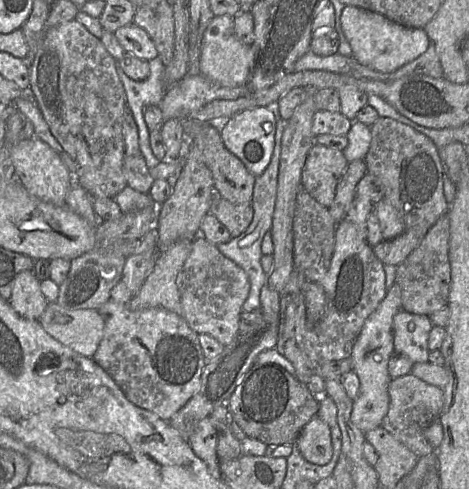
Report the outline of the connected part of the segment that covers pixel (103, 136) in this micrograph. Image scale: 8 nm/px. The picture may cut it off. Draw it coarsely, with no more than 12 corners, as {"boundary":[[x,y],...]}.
{"boundary":[[76,19],[46,29],[29,89],[74,180],[114,198],[126,94]]}

